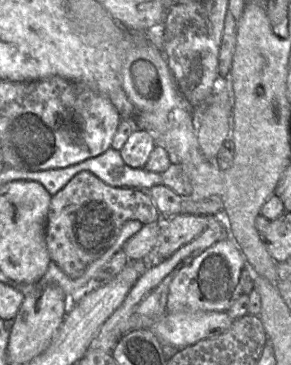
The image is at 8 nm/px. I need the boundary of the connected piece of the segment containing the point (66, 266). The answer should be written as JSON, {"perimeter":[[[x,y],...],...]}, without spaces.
{"perimeter":[[[89,171],[78,173],[51,198],[46,226],[46,244],[51,261],[71,279],[81,277],[86,268],[115,243],[123,225],[129,220],[137,220],[143,225],[160,221],[160,213],[147,190],[115,188],[108,186]]]}

